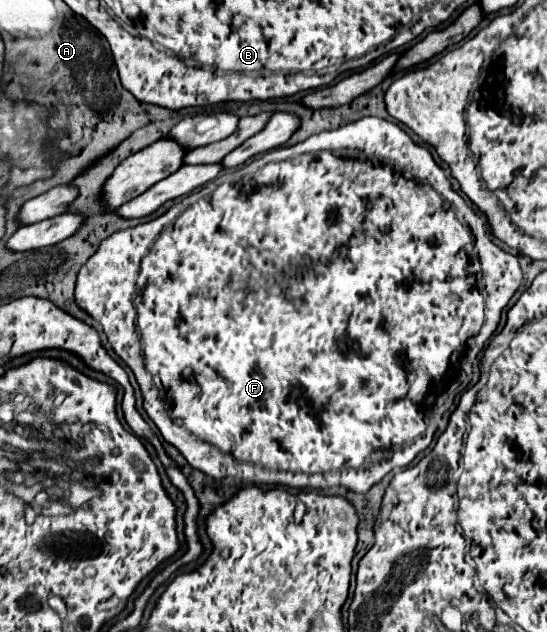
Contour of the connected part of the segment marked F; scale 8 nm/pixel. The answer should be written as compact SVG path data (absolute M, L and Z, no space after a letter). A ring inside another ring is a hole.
M366 116L366 118L360 118L360 120L356 120L356 122L350 122L350 124L346 124L346 126L340 126L340 128L336 128L336 130L328 130L328 132L320 132L320 134L314 134L314 136L310 136L310 138L308 138L308 140L304 140L304 142L300 142L300 144L294 144L294 145L292 145L292 146L286 146L286 147L282 147L282 148L276 148L276 149L274 149L274 150L272 150L272 151L270 151L270 152L268 152L268 153L266 153L266 154L264 154L264 155L262 155L262 156L260 156L260 157L257 157L257 158L255 158L255 159L253 159L253 160L252 160L252 161L250 161L250 162L249 162L249 163L248 163L248 164L245 164L245 165L244 165L244 166L243 166L243 167L241 167L241 168L240 168L240 170L236 170L236 172L224 172L224 174L222 174L222 176L218 176L218 178L216 178L216 180L212 180L212 182L208 182L208 184L206 184L206 186L204 186L204 188L200 188L200 190L198 190L198 192L194 192L194 194L190 194L190 196L186 196L186 198L182 198L182 200L180 200L180 202L176 202L176 204L174 204L174 206L170 206L170 208L168 208L168 210L166 210L166 212L164 212L164 214L162 214L162 216L158 216L158 218L154 218L154 220L150 220L150 222L142 222L142 224L138 224L138 226L134 226L134 228L126 228L126 230L118 230L118 232L114 232L114 236L108 236L108 238L106 238L106 240L104 240L104 242L102 242L102 244L100 244L100 248L98 248L98 252L96 252L96 254L94 254L94 256L92 256L92 258L90 258L90 260L88 260L88 262L86 262L86 264L84 264L84 266L82 266L82 268L80 268L80 272L78 272L78 282L76 282L76 294L74 294L74 296L76 296L76 304L78 304L78 306L80 306L80 308L84 308L84 310L86 310L86 312L88 312L88 314L90 314L90 316L92 316L92 318L94 318L94 320L98 320L98 322L100 322L100 324L102 324L102 328L104 328L104 332L106 332L106 336L107 336L107 338L108 338L108 341L109 341L109 344L110 344L110 346L111 346L111 348L112 348L112 349L113 349L113 351L114 351L114 352L116 352L116 354L118 354L118 356L120 356L120 358L122 358L122 360L124 360L124 362L126 362L126 364L128 364L128 366L130 366L130 368L132 368L132 372L134 372L134 376L136 376L136 380L138 380L138 384L140 384L140 390L142 390L142 396L144 396L144 410L146 410L146 414L148 414L148 416L150 416L150 420L152 420L152 422L154 422L154 424L156 424L156 426L158 426L158 430L160 430L160 434L162 434L162 436L164 436L164 440L166 440L166 442L170 442L170 444L172 444L172 446L176 446L176 448L178 448L178 450L180 450L180 452L182 452L182 456L184 456L184 458L186 458L186 460L188 460L188 464L190 464L190 466L192 466L192 468L196 468L196 470L202 470L202 472L206 472L206 474L208 474L208 476L212 476L212 478L214 478L214 480L224 480L224 478L244 478L244 482L246 482L246 484L248 484L248 482L250 482L250 484L266 484L266 486L274 486L274 484L286 484L286 486L292 486L292 488L332 488L332 486L342 486L342 488L346 488L346 490L352 490L352 492L358 492L358 494L366 494L366 492L368 492L368 490L370 490L370 488L372 488L372 486L374 486L374 484L378 484L378 482L380 482L380 480L382 480L382 478L384 478L384 476L386 476L386 474L388 474L388 472L392 472L392 470L394 470L394 468L404 468L404 466L408 466L408 464L410 464L410 462L412 462L412 460L414 460L414 458L416 458L416 456L418 456L418 454L420 454L420 452L422 452L422 450L426 450L426 448L428 448L428 446L430 446L430 442L432 442L432 439L433 439L433 436L434 436L434 434L435 434L435 431L436 431L436 422L432 422L432 418L434 418L434 420L440 420L440 418L442 418L442 408L444 408L444 406L450 406L450 404L456 404L456 398L458 398L458 394L460 394L460 392L462 392L462 390L464 390L464 388L466 388L466 384L468 384L468 382L470 382L470 380L468 380L468 376L466 376L466 370L464 370L464 366L462 366L462 364L468 364L468 356L466 356L466 352L468 352L468 348L470 348L470 344L472 344L472 346L474 346L474 342L472 342L472 340L476 340L476 338L478 338L478 340L476 340L476 346L478 346L478 352L480 352L480 350L484 350L484 348L485 348L485 346L486 346L486 343L487 343L487 342L488 342L488 336L492 336L492 334L494 334L494 330L496 330L496 328L498 328L498 322L500 322L500 314L502 314L502 310L504 310L504 306L506 306L506 304L508 304L508 302L510 302L510 298L512 298L512 294L514 294L514 292L516 292L516 290L518 290L518 286L520 286L520 284L522 284L522 270L520 270L520 264L518 264L518 258L516 258L516 256L512 256L512 254L508 254L508 252L504 252L504 250L502 250L502 248L498 248L498 246L496 246L496 244L494 244L494 242L492 242L492 240L490 240L490 234L488 234L488 228L486 228L486 221L487 221L487 220L486 220L486 217L485 217L485 216L484 216L484 215L482 215L482 214L478 214L478 213L476 213L476 212L475 212L475 211L474 211L474 210L473 210L473 209L472 209L472 208L471 208L471 206L468 206L468 204L466 204L466 202L464 202L464 198L460 198L460 196L458 196L458 194L456 194L456 192L454 192L454 190L452 190L452 184L450 184L450 180L448 180L448 176L446 176L446 171L445 171L445 170L442 170L442 168L440 168L440 166L438 166L438 164L436 164L436 162L434 162L434 158L433 158L433 157L432 157L432 154L431 154L431 153L430 153L430 152L429 152L429 150L428 150L428 149L427 149L427 148L426 148L426 147L424 147L424 146L422 146L422 145L419 145L419 144L414 144L414 142L412 142L412 140L410 140L410 136L408 136L408 134L406 134L406 132L404 132L404 130L402 130L402 128L400 128L400 126L398 126L398 124L394 124L394 122L386 122L386 120L382 120L382 118L374 118L374 116ZM458 206L460 206L460 214L464 214L464 222L460 222L460 220L458 220ZM456 354L460 354L460 356L466 356L466 358L464 358L464 360L460 360L460 364L458 364L458 368L456 368L456 378L454 378L454 370L450 370L450 362L452 362L452 356L456 356Z

